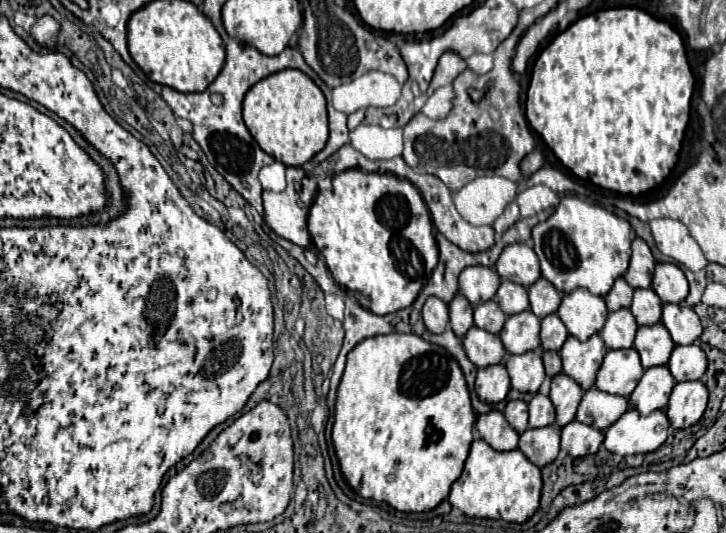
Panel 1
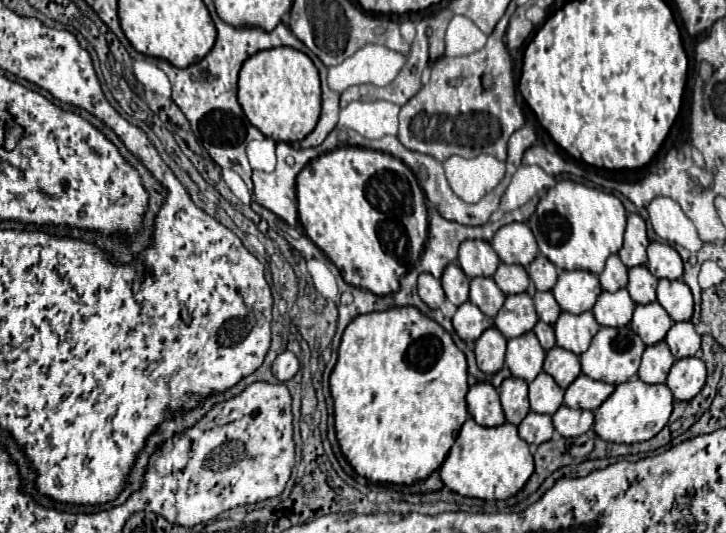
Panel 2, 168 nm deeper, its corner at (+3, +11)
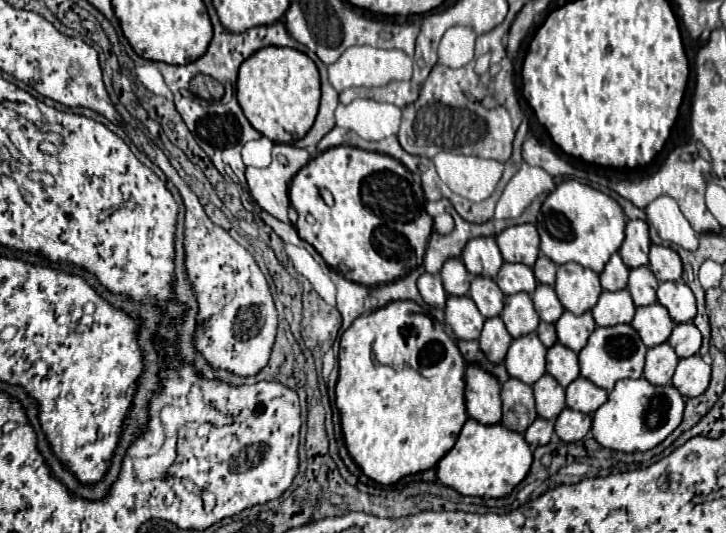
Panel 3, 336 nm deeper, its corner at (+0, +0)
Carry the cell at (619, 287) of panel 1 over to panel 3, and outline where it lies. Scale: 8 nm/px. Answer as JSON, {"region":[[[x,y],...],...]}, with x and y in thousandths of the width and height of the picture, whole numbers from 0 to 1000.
{"region":[[[847,475],[825,520],[828,520],[828,538],[833,546],[855,546],[864,538],[866,505],[858,497],[855,482]]]}

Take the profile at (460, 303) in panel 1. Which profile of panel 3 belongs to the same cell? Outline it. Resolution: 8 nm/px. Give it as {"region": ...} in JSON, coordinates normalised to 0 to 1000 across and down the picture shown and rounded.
{"region":[[[618,486],[607,505],[607,523],[616,553],[621,557],[638,557],[646,550],[646,531],[652,516],[640,505],[635,486]]]}

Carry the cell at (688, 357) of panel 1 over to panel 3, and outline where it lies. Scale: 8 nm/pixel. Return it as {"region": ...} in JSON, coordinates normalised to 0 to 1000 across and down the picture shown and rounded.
{"region":[[[935,606],[921,632],[921,647],[930,655],[935,674],[955,670],[966,655],[966,625],[955,606]]]}

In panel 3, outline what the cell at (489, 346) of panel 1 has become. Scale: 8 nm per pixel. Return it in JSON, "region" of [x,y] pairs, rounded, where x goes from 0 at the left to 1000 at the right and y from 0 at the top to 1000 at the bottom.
{"region":[[[643,553],[618,557],[613,576],[613,606],[621,614],[629,636],[652,640],[652,636],[660,636],[668,595],[657,583],[657,572]]]}

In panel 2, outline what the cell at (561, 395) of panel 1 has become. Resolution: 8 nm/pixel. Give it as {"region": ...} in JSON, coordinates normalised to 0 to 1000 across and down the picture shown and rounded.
{"region":[[[763,649],[752,660],[752,675],[749,675],[749,694],[769,717],[769,724],[774,732],[780,732],[785,724],[788,713],[793,713],[799,705],[799,690],[796,690],[796,668],[780,653]]]}

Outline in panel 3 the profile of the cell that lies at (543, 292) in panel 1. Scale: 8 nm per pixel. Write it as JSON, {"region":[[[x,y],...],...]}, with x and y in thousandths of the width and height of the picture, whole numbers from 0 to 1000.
{"region":[[[742,478],[740,493],[734,497],[734,512],[737,512],[737,523],[748,535],[764,535],[764,512],[767,512],[767,497],[753,486],[751,478]]]}

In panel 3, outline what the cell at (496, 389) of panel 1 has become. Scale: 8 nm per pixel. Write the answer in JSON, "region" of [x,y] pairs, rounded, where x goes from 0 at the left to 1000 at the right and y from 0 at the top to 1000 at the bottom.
{"region":[[[687,595],[668,602],[668,614],[665,614],[663,632],[660,632],[660,647],[676,681],[696,677],[696,666],[698,666],[704,640],[707,640],[707,632],[698,625],[698,617]]]}

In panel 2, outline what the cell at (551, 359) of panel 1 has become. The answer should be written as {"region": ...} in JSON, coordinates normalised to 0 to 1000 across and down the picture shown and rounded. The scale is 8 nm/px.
{"region":[[[744,600],[736,612],[736,623],[738,623],[738,630],[741,630],[741,638],[744,638],[744,645],[747,645],[749,657],[758,657],[766,645],[766,638],[763,638],[763,615],[758,608],[752,608],[752,604]]]}

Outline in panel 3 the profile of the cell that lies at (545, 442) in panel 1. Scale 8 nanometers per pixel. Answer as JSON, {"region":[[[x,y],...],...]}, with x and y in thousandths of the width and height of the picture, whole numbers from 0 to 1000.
{"region":[[[740,782],[729,805],[723,809],[723,827],[731,835],[731,842],[740,842],[745,835],[753,835],[759,827],[759,816],[762,816],[762,790],[753,790],[753,786],[745,786]]]}

